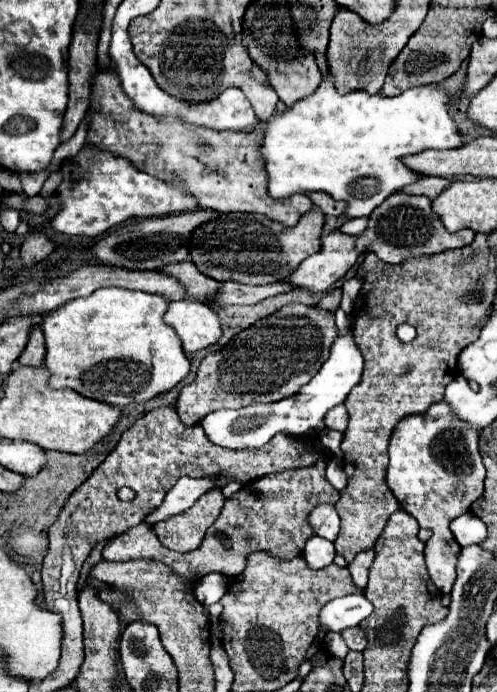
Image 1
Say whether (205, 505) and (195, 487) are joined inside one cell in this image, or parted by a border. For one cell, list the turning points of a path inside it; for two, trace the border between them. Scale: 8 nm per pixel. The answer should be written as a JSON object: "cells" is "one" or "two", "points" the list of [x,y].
{"cells":"two","points":[[154,527],[158,522],[168,520],[172,516],[188,511],[200,496],[206,494],[208,490],[214,489]]}

